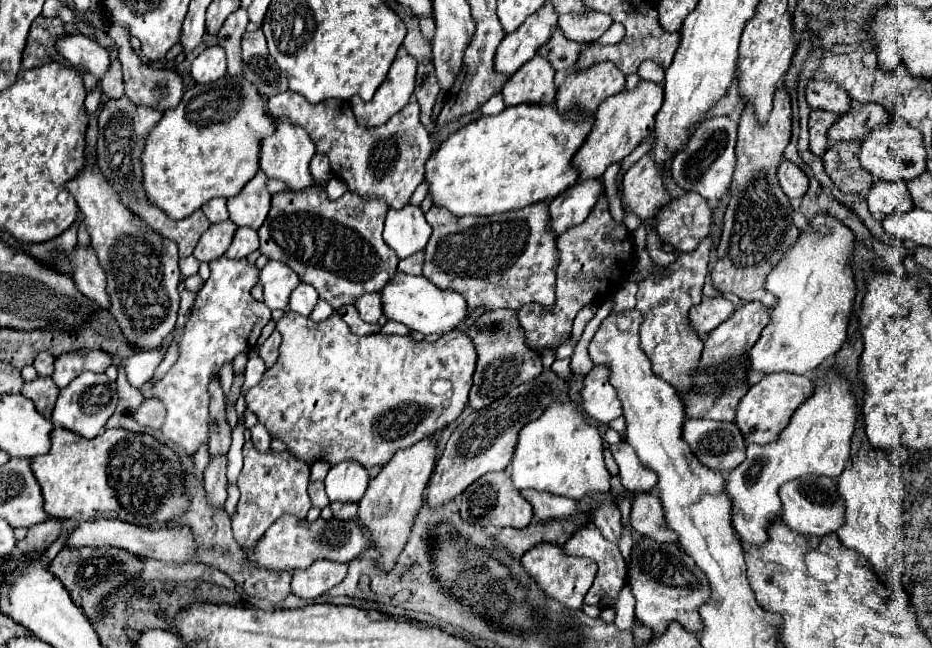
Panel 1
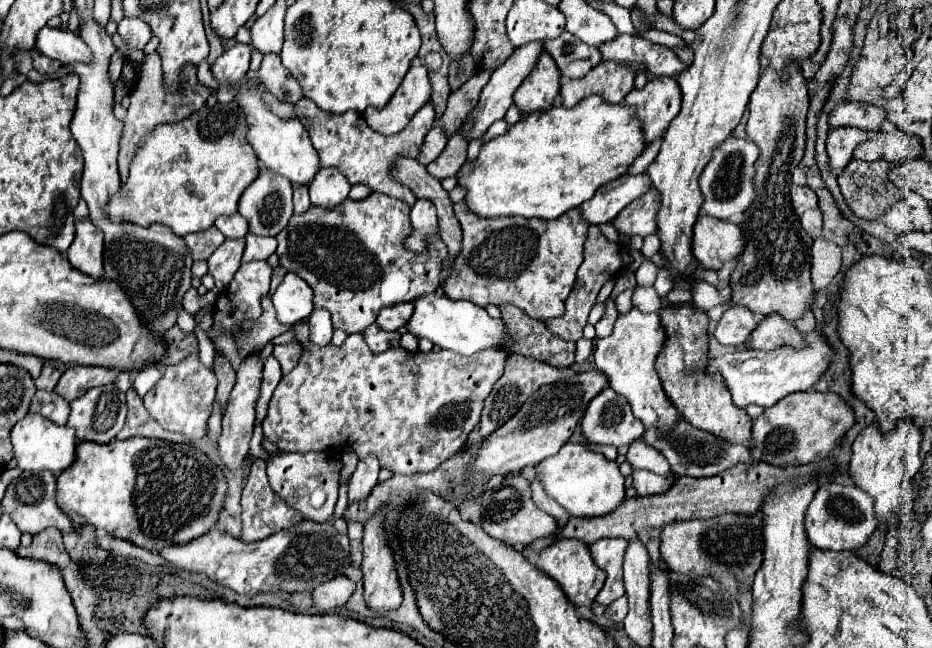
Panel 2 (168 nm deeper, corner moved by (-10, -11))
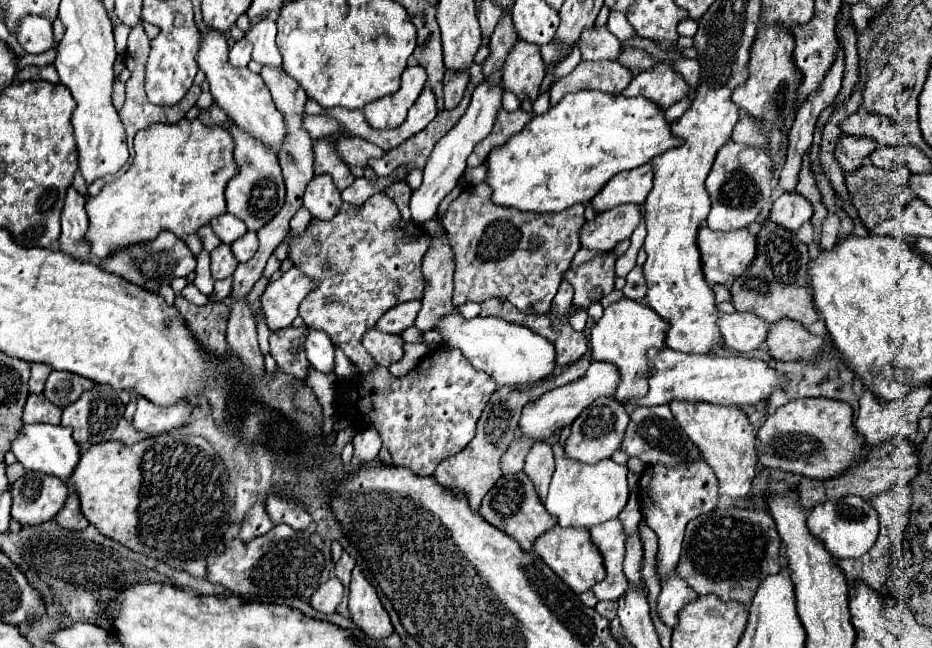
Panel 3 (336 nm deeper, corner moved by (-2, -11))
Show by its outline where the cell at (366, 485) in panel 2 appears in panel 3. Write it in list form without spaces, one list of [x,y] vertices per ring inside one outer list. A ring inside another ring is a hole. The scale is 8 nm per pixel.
[[[359,430],[353,438],[353,460],[359,466],[373,462],[381,450],[381,440],[375,430]]]

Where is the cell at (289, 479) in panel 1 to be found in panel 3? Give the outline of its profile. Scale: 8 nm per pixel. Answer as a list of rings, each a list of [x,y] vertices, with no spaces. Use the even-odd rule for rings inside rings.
[[[257,502],[251,506],[251,510],[245,514],[243,522],[241,522],[241,530],[239,530],[239,540],[247,542],[255,536],[263,536],[265,532],[269,532],[273,528],[273,520],[269,518],[265,504]]]

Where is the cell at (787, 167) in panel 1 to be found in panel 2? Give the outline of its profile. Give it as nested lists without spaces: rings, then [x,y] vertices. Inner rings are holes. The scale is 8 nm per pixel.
[[[791,186],[791,204],[797,216],[801,216],[805,210],[817,208],[817,196],[807,186]]]

